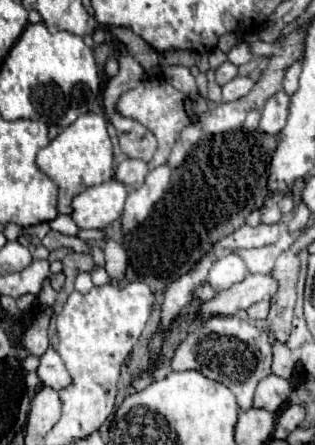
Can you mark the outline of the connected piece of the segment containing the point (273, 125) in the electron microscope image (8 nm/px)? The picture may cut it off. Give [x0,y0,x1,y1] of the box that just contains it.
[259,92,289,136]

